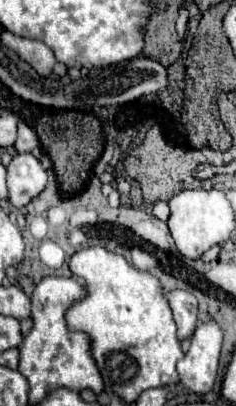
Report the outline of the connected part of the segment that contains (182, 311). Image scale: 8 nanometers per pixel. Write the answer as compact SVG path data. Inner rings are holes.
M173 289L167 293L169 305L173 309L173 317L177 323L177 337L183 341L193 335L197 325L197 299L189 291Z

